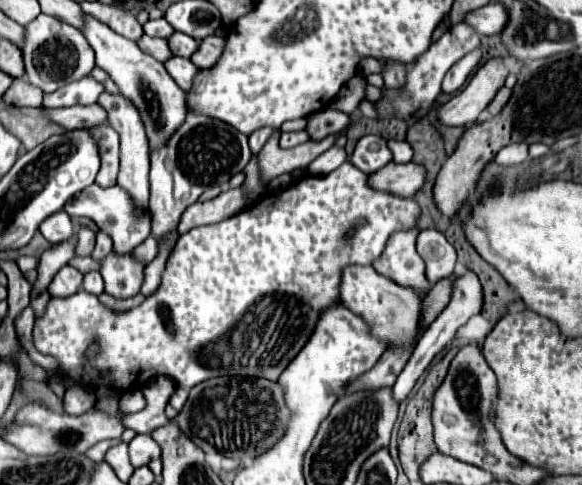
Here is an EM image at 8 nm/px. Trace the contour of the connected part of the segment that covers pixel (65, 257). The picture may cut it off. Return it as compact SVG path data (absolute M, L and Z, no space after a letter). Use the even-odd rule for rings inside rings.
M77 234L69 238L69 242L61 242L43 252L37 268L37 282L33 284L33 296L45 292L53 276L75 256L75 244L77 244Z

